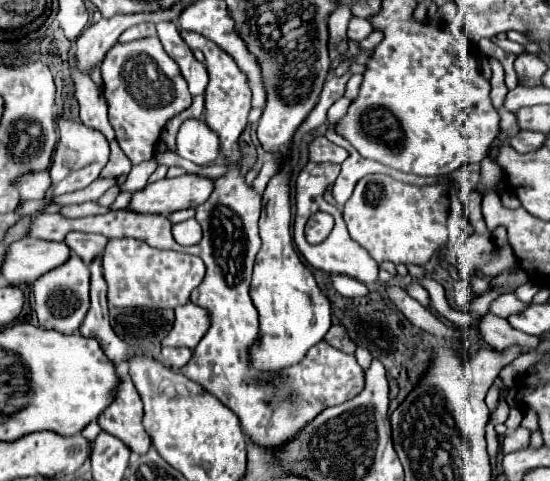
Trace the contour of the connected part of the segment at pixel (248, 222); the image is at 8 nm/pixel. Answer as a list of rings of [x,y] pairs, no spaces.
[[[236,165],[228,175],[216,179],[210,199],[198,205],[196,221],[202,225],[204,235],[200,243],[184,247],[182,253],[200,255],[206,263],[206,277],[192,291],[190,301],[206,307],[212,315],[212,323],[194,349],[192,359],[180,371],[200,383],[208,393],[218,397],[240,417],[242,431],[250,443],[276,449],[284,447],[286,441],[292,441],[324,409],[356,397],[364,385],[364,369],[358,365],[354,355],[334,349],[324,339],[304,355],[300,365],[296,363],[294,367],[266,375],[250,369],[248,351],[260,333],[258,311],[248,293],[252,267],[260,249],[258,217],[260,195],[244,183],[244,177]]]

